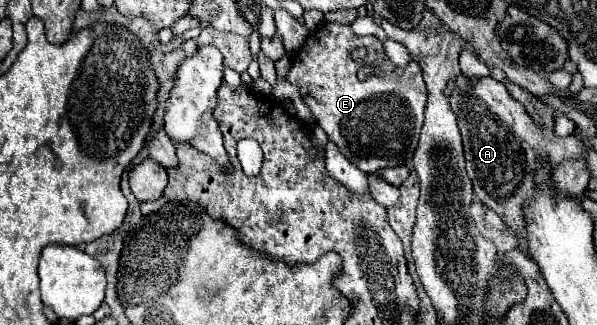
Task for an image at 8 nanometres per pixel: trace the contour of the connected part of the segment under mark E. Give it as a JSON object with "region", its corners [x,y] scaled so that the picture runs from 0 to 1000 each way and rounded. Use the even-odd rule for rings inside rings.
{"region":[[[543,71],[526,102],[516,108],[509,145],[489,175],[489,200],[479,225],[479,249],[503,268],[506,311],[519,329],[529,378],[536,397],[549,403],[549,434],[559,440],[576,483],[586,489],[603,526],[613,538],[630,532],[643,514],[670,514],[670,508],[690,508],[690,477],[700,440],[704,391],[710,372],[710,329],[714,329],[714,262],[707,243],[704,200],[690,182],[683,206],[670,212],[643,169],[640,132],[616,108],[616,114],[596,114],[586,95],[586,77],[566,77],[566,71]],[[596,145],[613,145],[616,163],[610,182],[593,182],[590,157]],[[610,194],[633,200],[630,231],[616,237],[613,249],[600,249],[596,218]]]}

